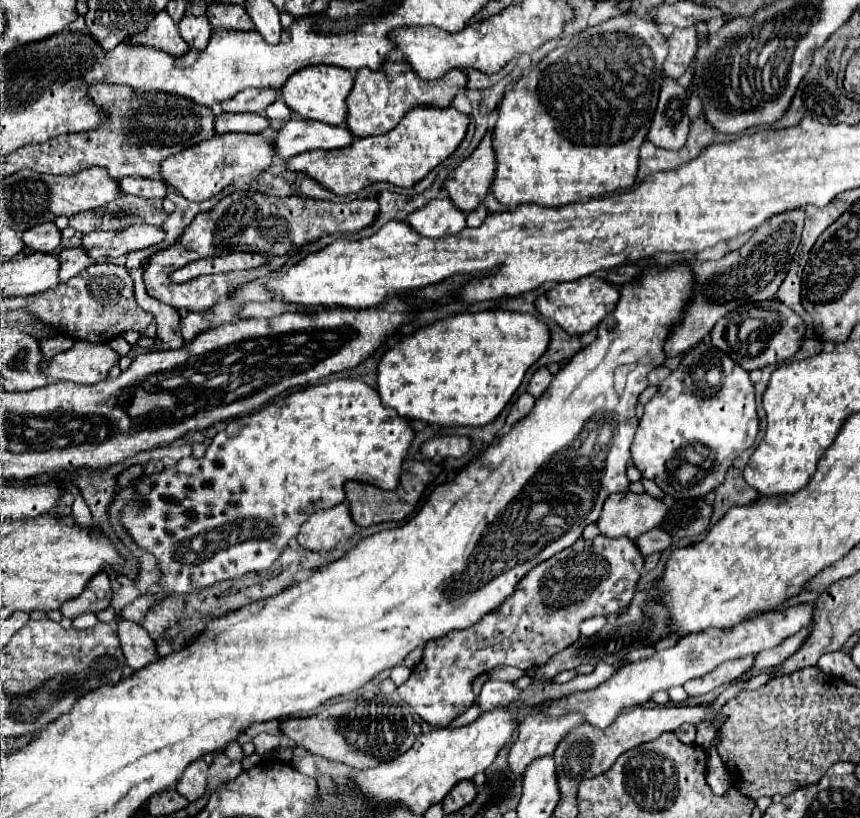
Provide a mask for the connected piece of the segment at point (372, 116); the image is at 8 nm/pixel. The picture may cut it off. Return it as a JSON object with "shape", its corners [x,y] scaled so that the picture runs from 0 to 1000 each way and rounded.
{"shape":[[[451,75],[440,87],[421,84],[414,89],[412,106],[402,121],[405,126],[405,158],[414,167],[428,167],[428,165],[444,165],[453,158],[458,158],[465,145],[491,128],[502,131],[521,131],[530,114],[540,109],[544,101],[544,94],[540,87],[521,87],[514,97],[486,97],[481,92],[479,82],[472,75]]]}

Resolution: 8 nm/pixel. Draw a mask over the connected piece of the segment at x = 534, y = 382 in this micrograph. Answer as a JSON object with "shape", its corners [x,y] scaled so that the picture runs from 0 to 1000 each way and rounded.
{"shape":[[[626,449],[614,468],[614,480],[626,488],[633,480],[633,476],[640,471],[640,466],[642,466],[642,456],[635,449]]]}

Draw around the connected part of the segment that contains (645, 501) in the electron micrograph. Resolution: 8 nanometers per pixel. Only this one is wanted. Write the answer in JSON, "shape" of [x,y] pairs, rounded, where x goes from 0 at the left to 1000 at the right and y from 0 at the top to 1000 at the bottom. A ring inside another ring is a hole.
{"shape":[[[728,600],[705,610],[693,642],[705,656],[730,656],[737,661],[742,654],[765,644],[774,625],[777,620],[753,603]]]}

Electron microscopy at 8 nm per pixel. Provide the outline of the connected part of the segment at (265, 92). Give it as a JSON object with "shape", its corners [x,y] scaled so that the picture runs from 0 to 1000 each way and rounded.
{"shape":[[[286,109],[258,126],[263,138],[305,138],[321,121],[321,109]]]}

